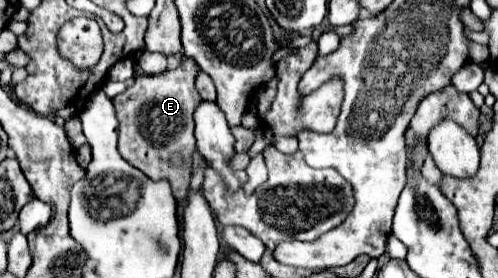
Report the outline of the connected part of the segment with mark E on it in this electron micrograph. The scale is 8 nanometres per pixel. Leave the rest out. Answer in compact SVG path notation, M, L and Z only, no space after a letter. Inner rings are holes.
M188 56L182 58L180 66L174 70L166 70L154 76L136 76L134 84L128 86L122 94L114 96L114 110L120 122L118 128L118 152L130 162L134 168L142 170L152 180L166 178L172 184L172 192L178 202L188 196L188 184L192 178L192 156L196 150L194 138L194 110L202 102L202 96L196 90L198 66ZM148 108L148 138L142 136L140 130L140 112ZM174 154L182 154L186 164L174 166L170 160Z

